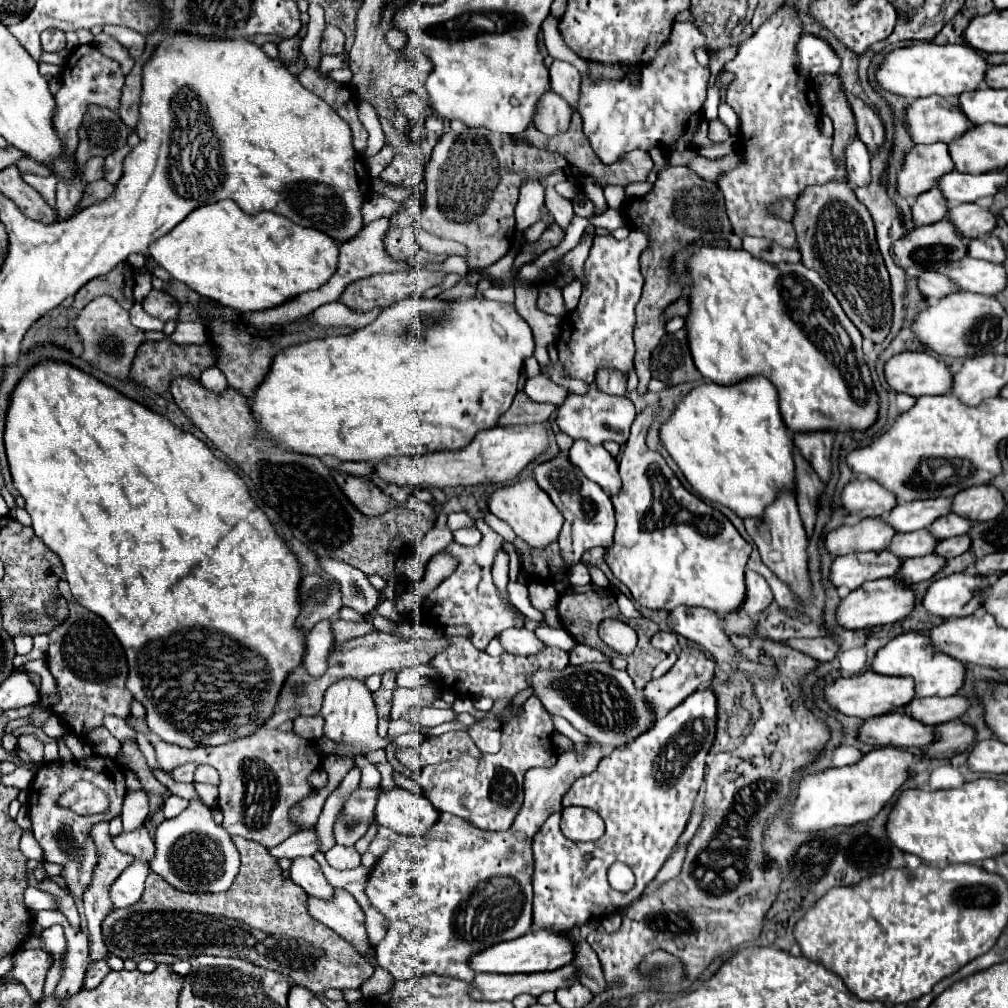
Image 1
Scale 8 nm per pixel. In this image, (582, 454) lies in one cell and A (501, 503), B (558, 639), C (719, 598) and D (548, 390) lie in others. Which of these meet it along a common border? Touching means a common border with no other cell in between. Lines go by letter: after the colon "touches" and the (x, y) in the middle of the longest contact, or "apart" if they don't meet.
A: apart
B: apart
C: touches (621, 481)
D: apart

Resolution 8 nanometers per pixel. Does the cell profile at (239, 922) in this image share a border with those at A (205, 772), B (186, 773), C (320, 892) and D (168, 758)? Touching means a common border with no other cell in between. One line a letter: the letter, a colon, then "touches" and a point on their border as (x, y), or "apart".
A: apart
B: apart
C: touches (299, 886)
D: touches (251, 840)

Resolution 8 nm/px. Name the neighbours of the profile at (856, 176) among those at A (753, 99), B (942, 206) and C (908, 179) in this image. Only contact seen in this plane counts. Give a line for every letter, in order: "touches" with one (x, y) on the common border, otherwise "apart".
A: touches (846, 172)
B: apart
C: apart

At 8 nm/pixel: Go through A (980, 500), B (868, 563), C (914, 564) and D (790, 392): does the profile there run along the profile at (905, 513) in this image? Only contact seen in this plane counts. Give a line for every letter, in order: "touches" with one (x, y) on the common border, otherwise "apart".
A: touches (952, 504)
B: apart
C: apart
D: apart

